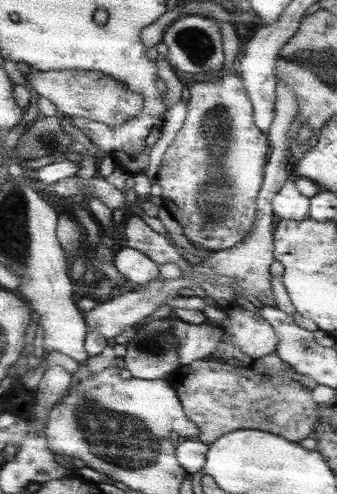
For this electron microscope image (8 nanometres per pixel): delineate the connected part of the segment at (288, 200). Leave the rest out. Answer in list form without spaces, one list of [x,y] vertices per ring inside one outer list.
[[[291,175],[289,179],[291,181],[286,181],[273,198],[272,210],[282,220],[303,221],[309,218],[310,197],[305,197],[299,193],[294,182],[294,175]]]

